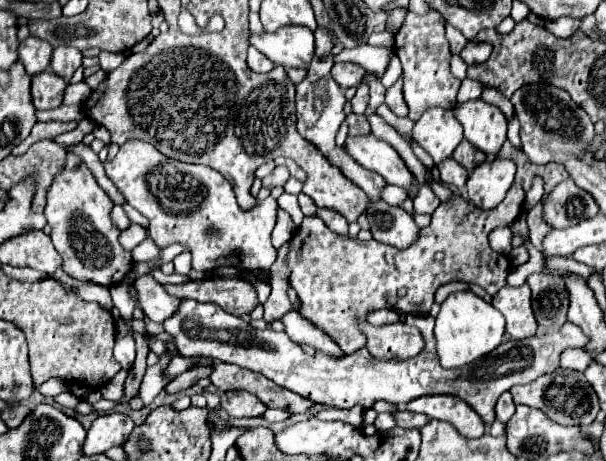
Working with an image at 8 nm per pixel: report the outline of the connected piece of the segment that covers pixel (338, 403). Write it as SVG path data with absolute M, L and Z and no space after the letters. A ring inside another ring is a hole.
M184 300L176 316L164 322L164 330L172 336L182 356L206 356L228 364L238 364L242 368L260 372L270 380L276 380L276 384L298 392L300 396L308 396L318 404L328 404L334 408L352 408L360 404L364 408L370 408L376 400L386 400L396 406L406 406L410 400L420 396L452 394L466 400L486 426L492 426L492 422L496 420L494 406L500 394L508 392L516 384L528 384L544 374L554 372L560 366L558 358L562 350L584 348L584 344L588 342L588 338L580 328L576 328L576 324L566 322L554 334L532 336L526 340L508 340L502 342L496 352L468 364L468 368L446 370L440 366L434 350L434 318L430 314L416 318L424 318L424 350L404 364L376 360L366 348L360 348L344 358L330 358L320 352L308 356L284 332L256 330L242 318L224 312L220 306L202 304L196 300Z

